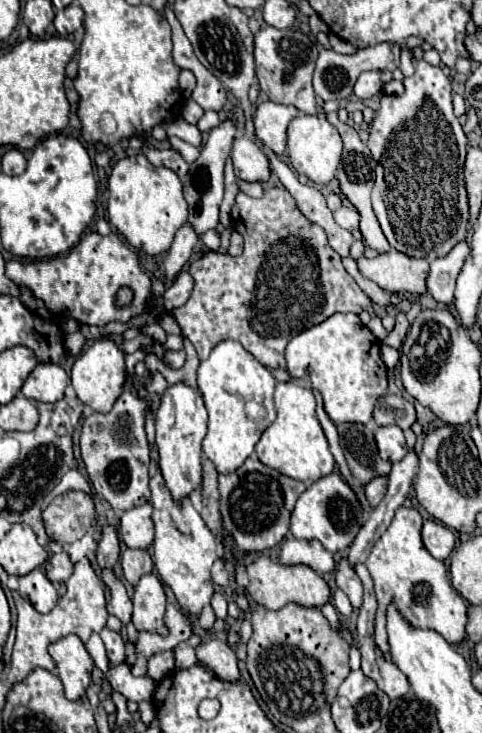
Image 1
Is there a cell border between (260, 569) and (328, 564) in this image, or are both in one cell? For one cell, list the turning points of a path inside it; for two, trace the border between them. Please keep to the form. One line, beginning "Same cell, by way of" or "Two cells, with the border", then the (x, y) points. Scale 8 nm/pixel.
Two cells, with the border (277, 561), (280, 565), (285, 566), (307, 565), (308, 567), (311, 567), (316, 573), (319, 573), (324, 576)

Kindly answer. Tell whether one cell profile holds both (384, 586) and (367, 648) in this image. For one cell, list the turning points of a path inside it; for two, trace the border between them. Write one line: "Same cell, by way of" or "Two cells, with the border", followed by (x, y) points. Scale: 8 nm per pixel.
Two cells, with the border (365, 564), (373, 579), (378, 604), (374, 619), (374, 641), (378, 646), (379, 652), (382, 652), (382, 655), (386, 658), (386, 661), (393, 662)

